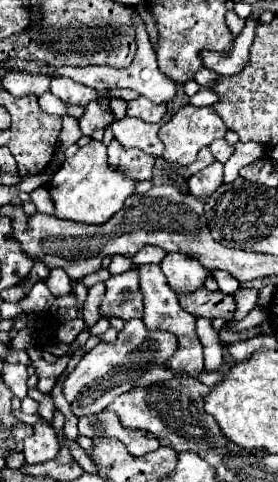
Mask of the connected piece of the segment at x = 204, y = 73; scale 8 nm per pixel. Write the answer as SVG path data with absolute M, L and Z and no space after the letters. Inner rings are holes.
M201 68L201 70L197 70L197 74L193 76L193 80L199 84L199 86L209 86L209 84L213 84L213 80L217 80L217 72L213 72L213 70L209 70L209 68Z

